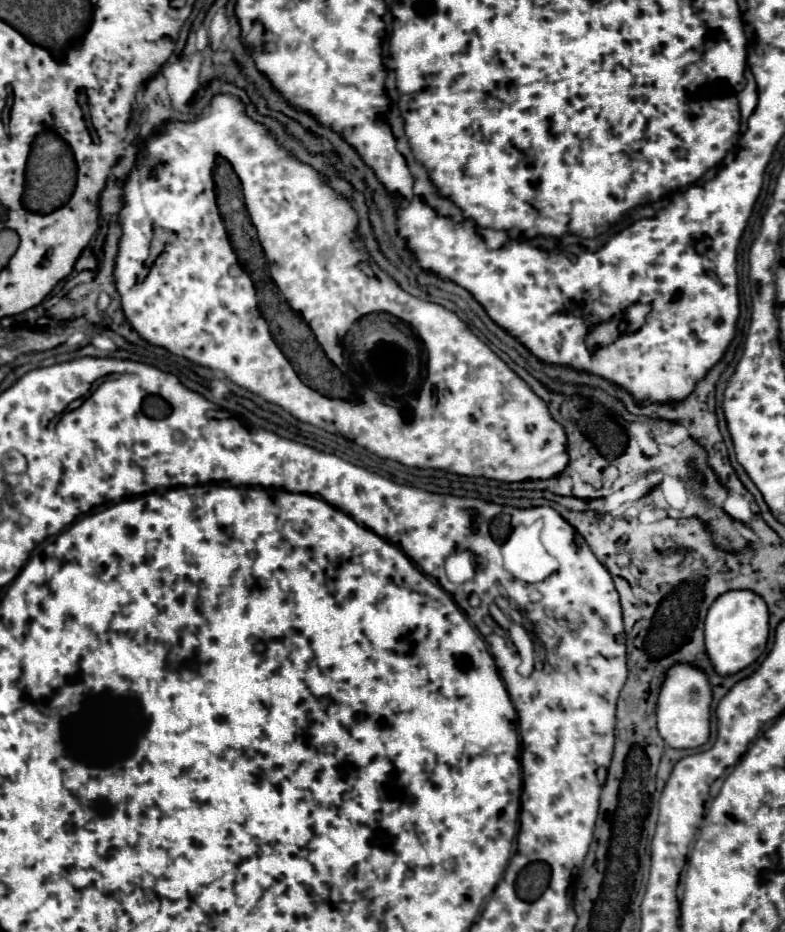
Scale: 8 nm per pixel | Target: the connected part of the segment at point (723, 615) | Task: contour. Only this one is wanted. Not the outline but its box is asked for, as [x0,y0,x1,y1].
[705,590,769,676]

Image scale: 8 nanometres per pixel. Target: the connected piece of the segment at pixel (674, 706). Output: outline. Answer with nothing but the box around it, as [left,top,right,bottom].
[657,666,711,748]

